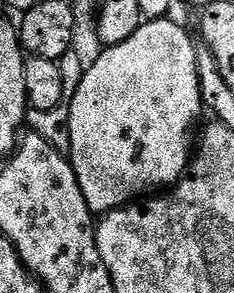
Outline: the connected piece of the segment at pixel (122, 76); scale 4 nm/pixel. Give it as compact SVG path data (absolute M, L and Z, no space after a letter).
M170 20L146 21L136 31L136 35L132 35L132 39L124 39L124 43L103 48L101 50L103 53L91 65L89 62L88 68L83 72L80 87L76 87L76 95L69 98L70 152L68 156L70 166L76 171L76 179L80 183L80 191L84 191L84 199L88 203L91 213L95 215L105 215L114 209L120 209L124 205L137 202L147 195L157 194L161 190L158 189L161 185L166 185L165 187L177 185L186 176L186 170L190 167L192 146L196 141L196 130L199 128L198 116L204 113L202 96L200 95L200 75L196 69L198 45L196 41L193 41L186 34L184 26L177 25L176 22Z

